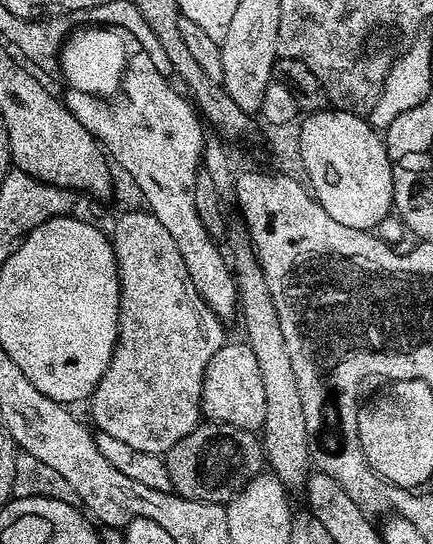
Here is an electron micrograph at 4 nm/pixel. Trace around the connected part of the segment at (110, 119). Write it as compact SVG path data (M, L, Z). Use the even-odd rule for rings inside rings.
M139 52L131 55L125 70L125 74L122 78L120 99L119 100L107 100L105 97L99 97L97 94L89 94L88 92L82 92L74 89L67 89L67 94L64 95L64 101L67 108L72 112L72 116L76 116L76 120L80 120L80 124L84 124L84 128L88 128L88 132L93 138L98 139L103 151L112 159L113 165L118 166L131 178L132 181L138 185L138 190L142 193L145 209L156 216L156 220L160 220L160 224L164 224L164 228L169 234L172 235L172 240L176 240L176 248L180 248L180 256L184 256L184 265L188 267L188 276L192 276L192 284L196 284L196 292L200 292L200 296L204 300L204 304L208 304L208 308L212 308L212 312L219 321L223 324L229 323L229 318L235 317L238 310L238 283L235 281L235 275L232 273L231 263L224 255L218 251L219 243L215 239L210 237L209 232L204 228L204 224L200 224L200 216L196 216L196 196L194 195L194 189L196 188L196 176L199 169L202 166L202 149L206 145L208 137L207 131L202 131L204 127L203 119L200 117L198 110L195 107L195 103L191 101L185 93L177 94L176 91L170 87L171 79L165 74L161 74L156 68L156 64L152 64L152 60L144 52Z

